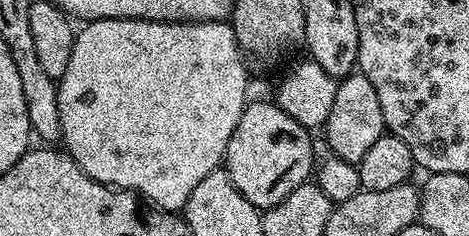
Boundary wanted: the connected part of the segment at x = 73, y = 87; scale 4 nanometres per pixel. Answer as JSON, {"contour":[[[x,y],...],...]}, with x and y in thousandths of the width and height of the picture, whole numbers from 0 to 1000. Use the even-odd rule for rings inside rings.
{"contour":[[[192,85],[166,119],[147,275],[139,275],[139,309],[122,339],[132,619],[194,758],[290,814],[307,847],[324,843],[333,881],[358,903],[388,898],[412,801],[475,686],[488,581],[497,581],[497,547],[505,547],[505,513],[531,432],[527,292],[499,123],[484,89]]]}

